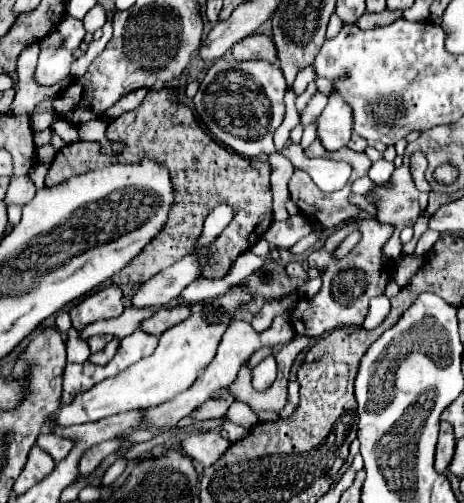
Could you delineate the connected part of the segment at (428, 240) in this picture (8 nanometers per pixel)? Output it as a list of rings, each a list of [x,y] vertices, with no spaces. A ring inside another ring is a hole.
[[[426,231],[420,239],[418,239],[418,245],[416,245],[416,251],[414,251],[414,255],[416,257],[424,257],[424,251],[430,251],[432,249],[432,245],[438,241],[438,237],[440,237],[440,233],[436,233],[436,231]]]

